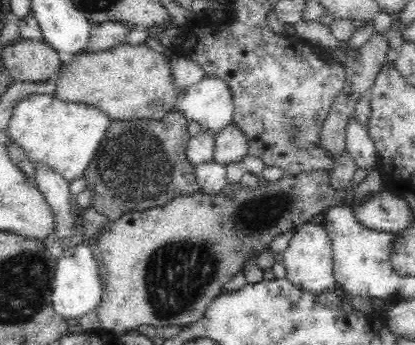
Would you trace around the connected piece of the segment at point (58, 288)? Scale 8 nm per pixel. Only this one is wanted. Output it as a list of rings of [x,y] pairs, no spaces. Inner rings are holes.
[[[83,242],[63,249],[56,262],[51,300],[55,313],[66,320],[78,319],[89,311],[94,311],[101,302],[103,282],[98,272],[98,261],[94,257],[94,251],[90,249],[90,244]]]

